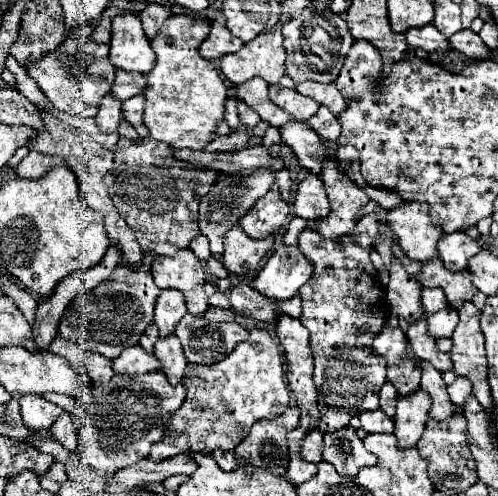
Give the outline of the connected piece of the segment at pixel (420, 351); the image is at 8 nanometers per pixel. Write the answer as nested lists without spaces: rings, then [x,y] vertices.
[[[418,318],[418,322],[410,324],[406,336],[408,336],[408,342],[412,346],[412,352],[418,358],[430,362],[440,372],[452,368],[450,354],[440,354],[440,350],[436,348],[436,340],[428,332],[428,320],[426,318]]]

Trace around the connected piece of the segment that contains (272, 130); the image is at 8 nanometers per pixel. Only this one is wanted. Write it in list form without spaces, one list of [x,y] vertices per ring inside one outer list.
[[[270,126],[262,138],[262,145],[266,146],[266,148],[270,150],[270,154],[272,154],[272,156],[278,156],[278,154],[280,154],[280,150],[282,150],[281,143],[282,139],[279,128]]]

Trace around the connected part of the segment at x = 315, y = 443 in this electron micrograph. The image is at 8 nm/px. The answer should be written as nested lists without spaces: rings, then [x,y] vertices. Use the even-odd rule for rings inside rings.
[[[312,430],[310,434],[306,434],[306,438],[302,440],[300,454],[304,460],[314,462],[314,464],[322,460],[322,432],[320,430]]]

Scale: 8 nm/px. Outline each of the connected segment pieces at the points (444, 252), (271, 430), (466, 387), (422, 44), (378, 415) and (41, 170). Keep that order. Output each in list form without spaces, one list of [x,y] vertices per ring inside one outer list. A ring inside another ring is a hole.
[[[452,232],[452,234],[444,234],[438,240],[438,258],[442,260],[442,264],[448,270],[466,270],[468,260],[478,254],[482,248],[476,240],[472,240],[468,234],[464,232]]]
[[[288,408],[280,418],[260,420],[250,434],[236,446],[236,460],[240,466],[264,468],[274,476],[284,476],[288,466],[286,434],[298,426],[300,410]]]
[[[456,376],[456,380],[448,386],[448,394],[450,394],[450,400],[452,400],[454,404],[462,406],[464,400],[472,394],[472,390],[470,390],[470,382],[468,382],[466,378],[462,378],[462,376]]]
[[[428,24],[424,28],[410,28],[404,36],[406,36],[410,46],[422,48],[428,54],[432,54],[432,52],[448,52],[450,50],[448,40],[432,24]]]
[[[382,410],[362,412],[362,414],[360,414],[360,422],[362,422],[362,428],[364,428],[368,434],[376,434],[376,432],[392,432],[392,430],[394,430],[392,418],[388,418]]]
[[[30,152],[16,168],[16,174],[20,178],[26,178],[26,180],[36,180],[36,178],[42,178],[46,172],[50,172],[52,168],[58,168],[62,166],[64,160],[62,158],[54,158],[54,156],[44,156],[40,152]]]

